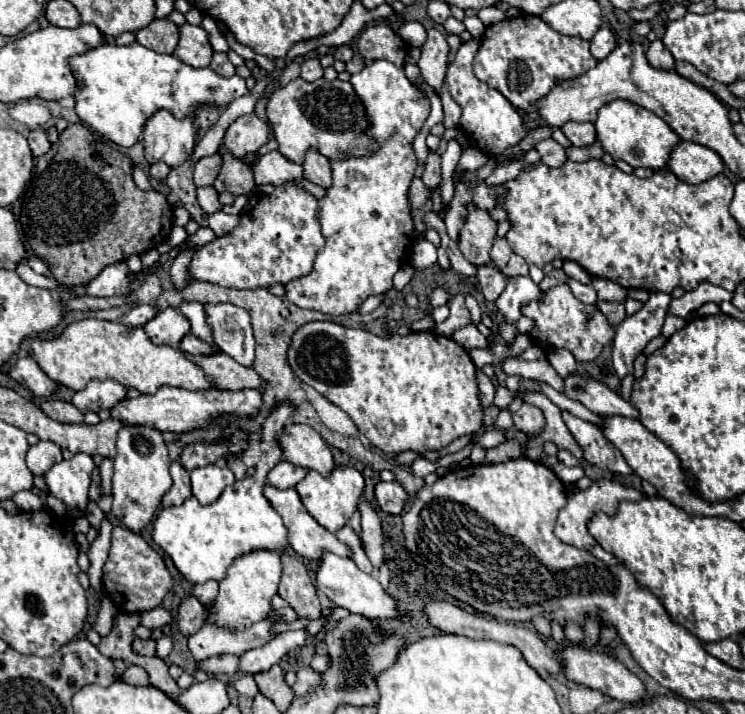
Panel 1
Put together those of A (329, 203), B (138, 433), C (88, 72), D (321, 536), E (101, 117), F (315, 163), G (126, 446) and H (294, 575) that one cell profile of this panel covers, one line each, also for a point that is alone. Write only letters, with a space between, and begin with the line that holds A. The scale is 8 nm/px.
A
B G
C E
D
F
H

